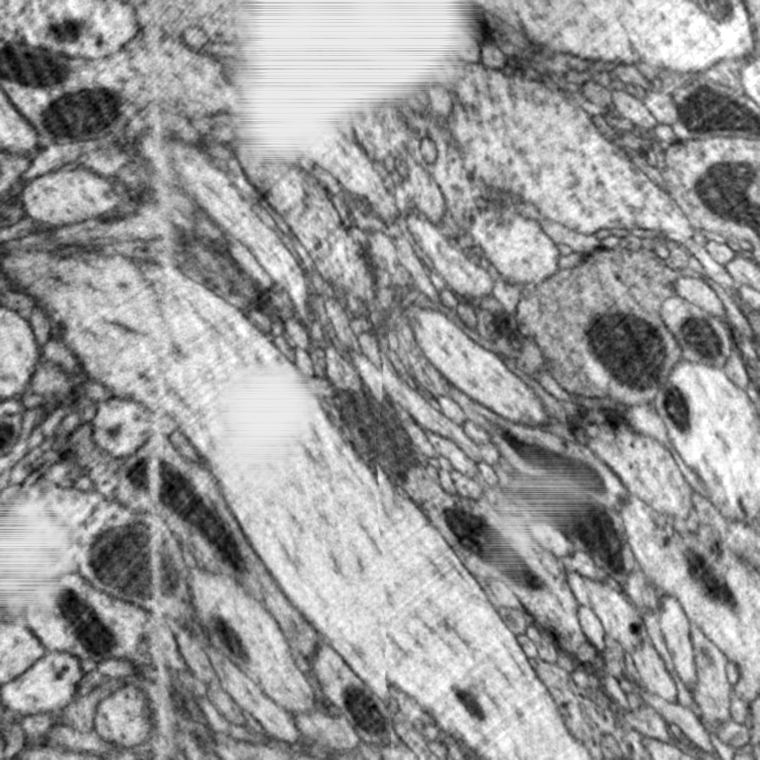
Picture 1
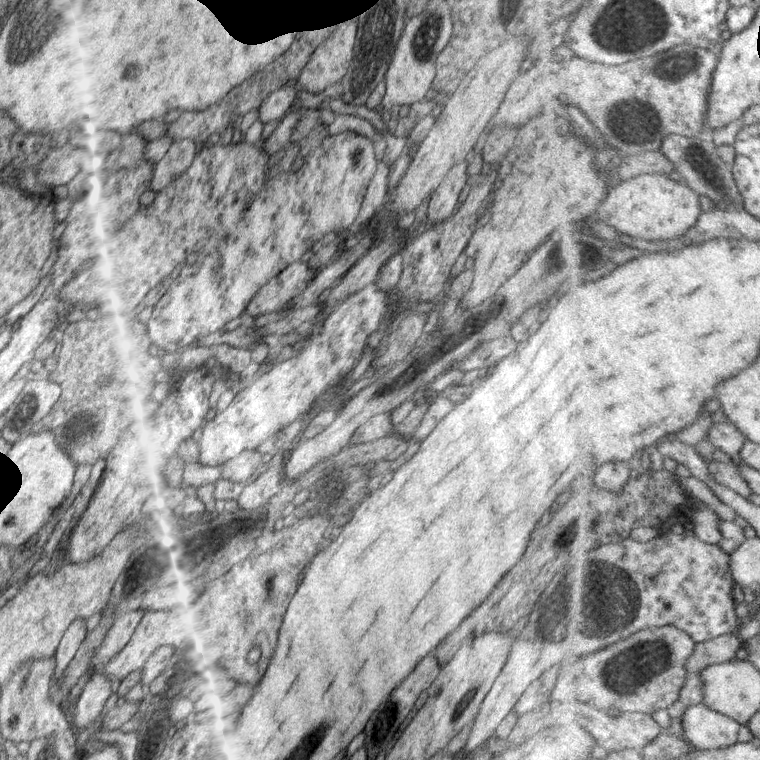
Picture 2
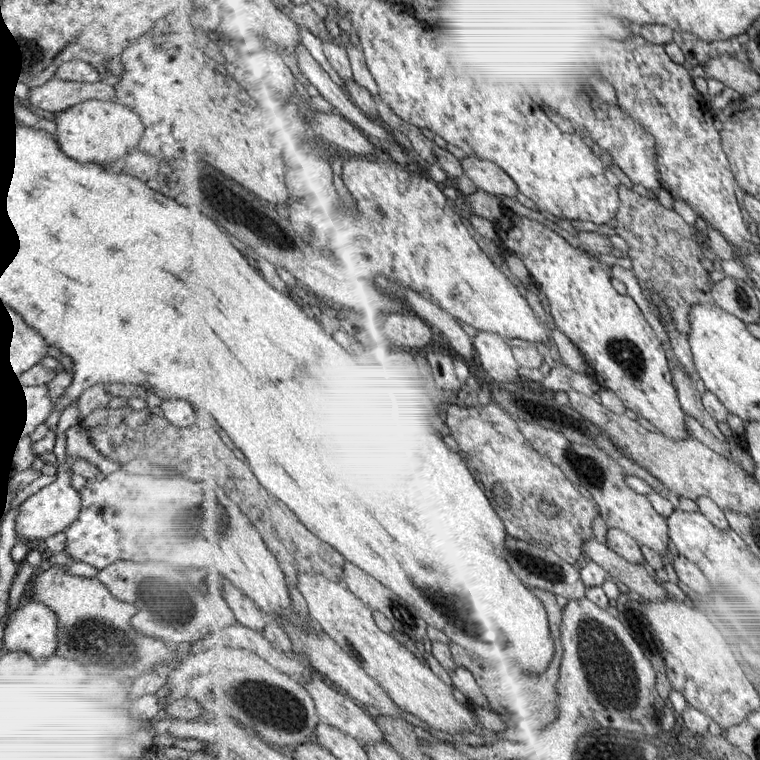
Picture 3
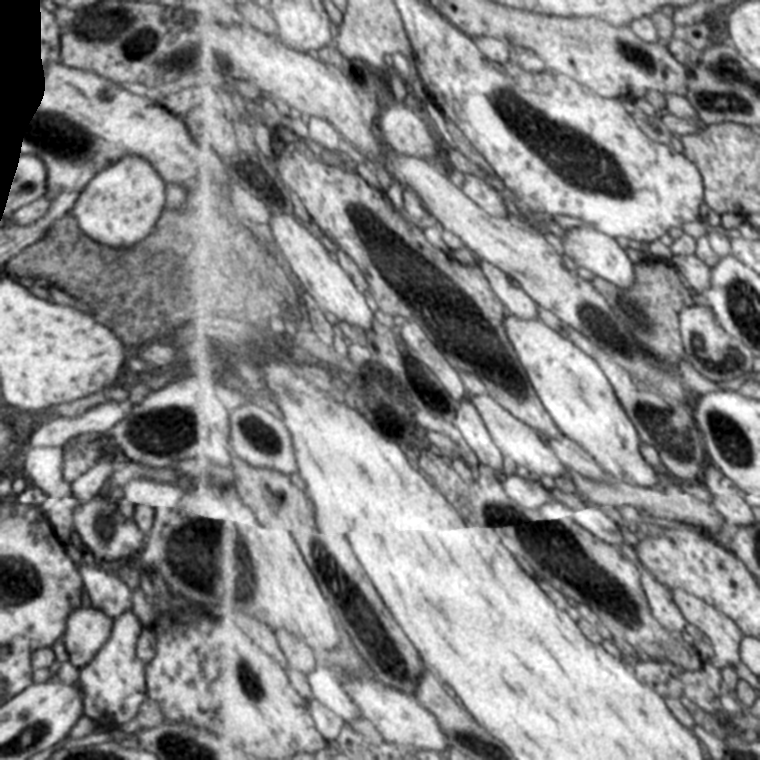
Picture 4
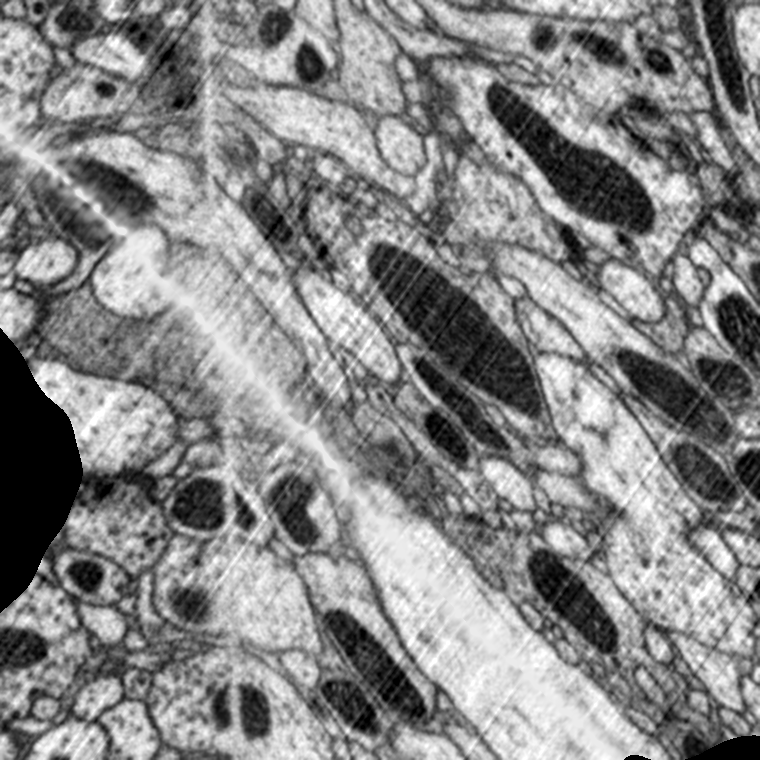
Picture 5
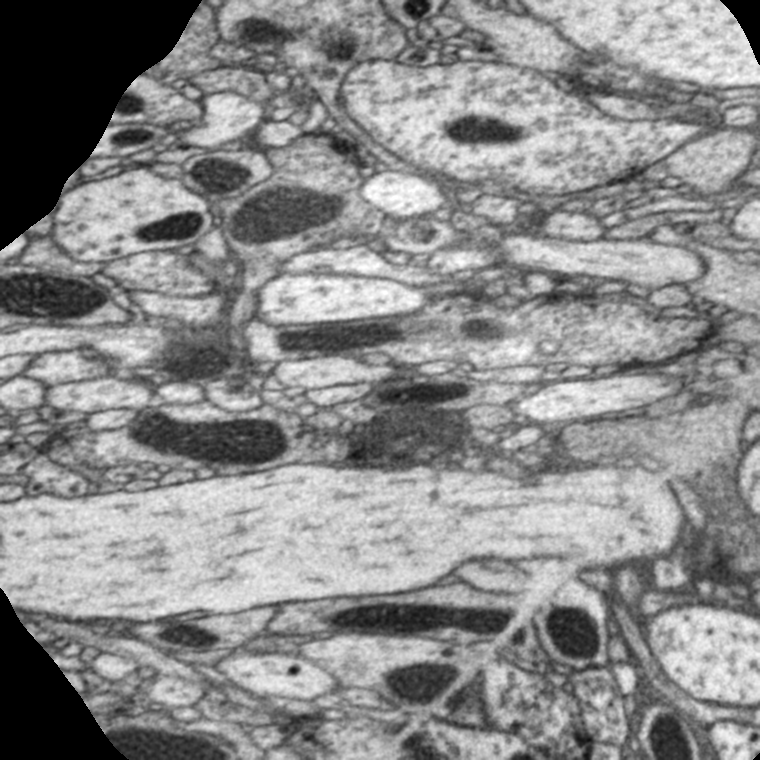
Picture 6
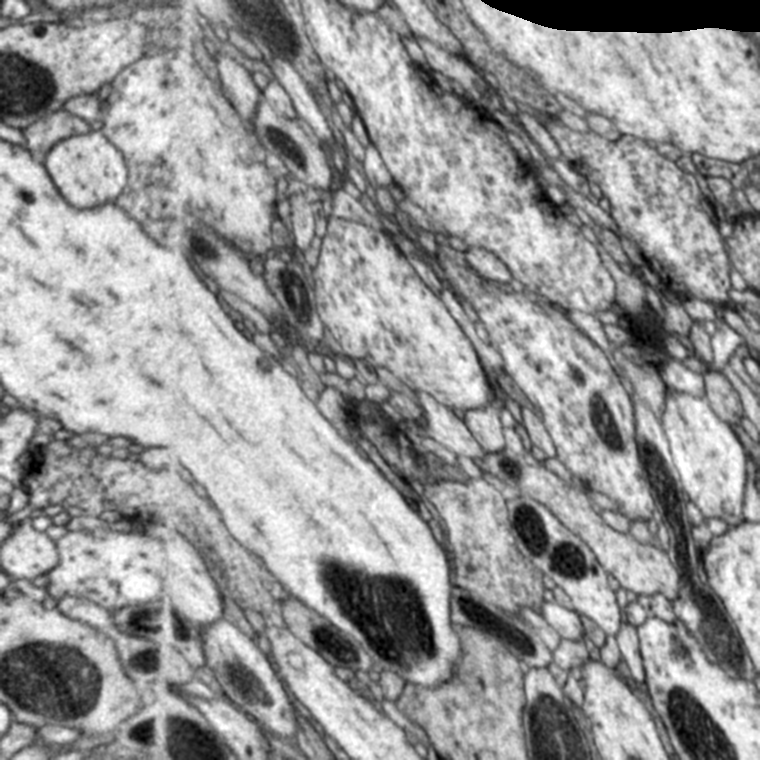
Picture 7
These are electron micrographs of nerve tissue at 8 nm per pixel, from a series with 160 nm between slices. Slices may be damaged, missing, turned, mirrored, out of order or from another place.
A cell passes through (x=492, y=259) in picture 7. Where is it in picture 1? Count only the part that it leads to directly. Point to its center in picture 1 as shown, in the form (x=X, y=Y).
(x=421, y=189)

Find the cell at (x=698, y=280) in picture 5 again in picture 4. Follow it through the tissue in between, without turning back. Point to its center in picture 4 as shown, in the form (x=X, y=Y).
(x=697, y=273)

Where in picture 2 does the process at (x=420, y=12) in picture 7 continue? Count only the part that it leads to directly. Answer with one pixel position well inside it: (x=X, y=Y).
(x=330, y=61)

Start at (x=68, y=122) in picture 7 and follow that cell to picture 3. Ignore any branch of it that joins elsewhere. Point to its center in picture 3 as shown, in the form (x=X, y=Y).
(x=57, y=96)

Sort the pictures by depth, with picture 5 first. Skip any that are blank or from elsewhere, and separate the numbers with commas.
5, 4, 6, 1, 2, 3, 7

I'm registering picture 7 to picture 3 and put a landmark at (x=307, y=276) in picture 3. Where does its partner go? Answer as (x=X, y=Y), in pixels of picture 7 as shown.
(x=285, y=327)

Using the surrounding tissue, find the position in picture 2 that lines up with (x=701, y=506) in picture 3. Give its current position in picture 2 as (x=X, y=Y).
(x=85, y=618)

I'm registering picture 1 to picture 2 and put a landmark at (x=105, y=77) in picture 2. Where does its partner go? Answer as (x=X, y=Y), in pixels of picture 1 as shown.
(x=643, y=28)

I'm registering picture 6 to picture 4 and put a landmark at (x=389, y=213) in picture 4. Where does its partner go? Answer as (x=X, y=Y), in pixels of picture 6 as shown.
(x=563, y=305)

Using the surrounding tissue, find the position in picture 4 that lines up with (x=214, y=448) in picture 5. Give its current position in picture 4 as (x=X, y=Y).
(x=187, y=385)

